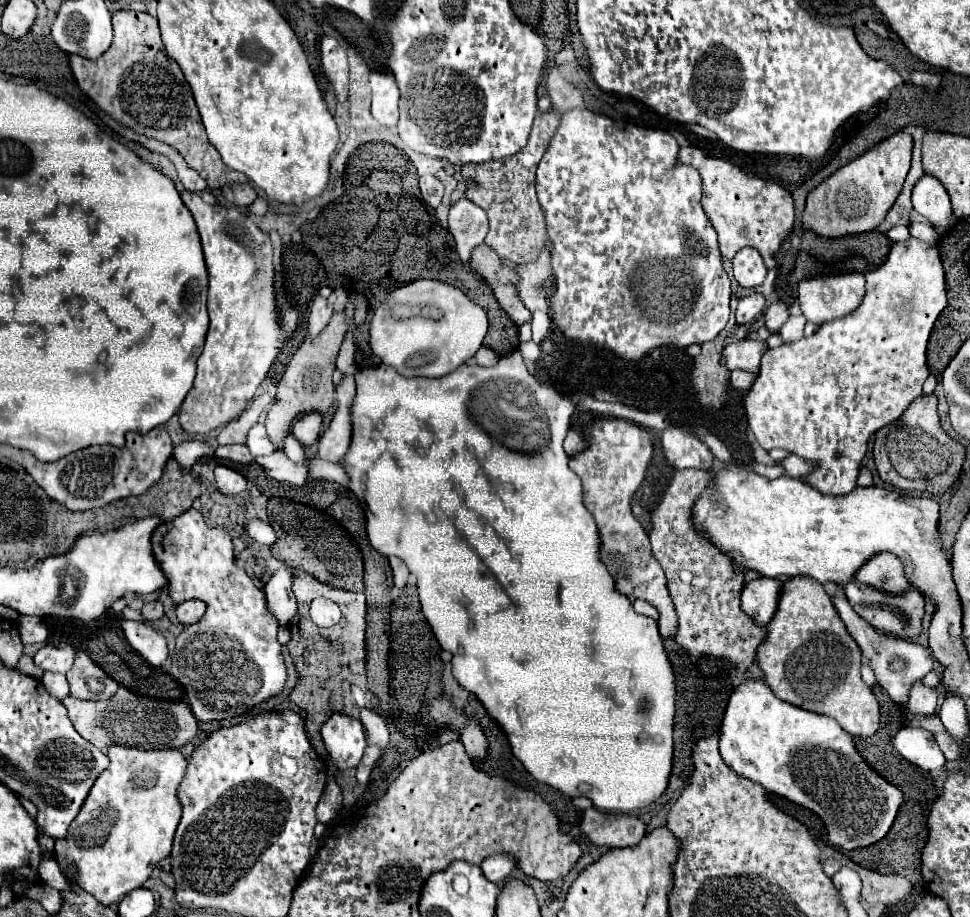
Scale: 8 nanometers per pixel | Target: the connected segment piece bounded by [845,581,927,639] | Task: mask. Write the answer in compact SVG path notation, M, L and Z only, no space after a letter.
M847 583L845 585L847 591L847 599L851 603L851 607L873 627L879 627L883 631L891 631L903 639L915 639L921 633L921 619L925 615L925 597L919 591L909 591L903 597L895 597L895 595L887 595L887 593L879 593L873 587L861 587L861 583Z

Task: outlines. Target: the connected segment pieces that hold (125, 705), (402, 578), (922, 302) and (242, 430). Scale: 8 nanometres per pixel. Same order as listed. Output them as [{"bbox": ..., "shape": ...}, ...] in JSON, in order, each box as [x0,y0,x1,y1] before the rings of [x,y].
[{"bbox":[63,687,197,749],"shape":[[[119,687],[109,701],[79,701],[73,697],[63,699],[75,731],[99,749],[109,745],[137,747],[137,749],[181,749],[197,733],[197,719],[189,705],[183,701],[161,701],[139,697],[125,687]]]},{"bbox":[389,557,409,589],"shape":[[[389,557],[389,563],[391,563],[391,569],[393,569],[393,581],[395,581],[395,587],[397,587],[397,589],[405,587],[407,575],[409,575],[407,565],[405,565],[403,561],[399,561],[397,557]]]},{"bbox":[745,227,949,495],"shape":[[[935,227],[935,231],[937,237],[929,243],[915,237],[893,243],[887,261],[865,275],[863,301],[847,317],[823,323],[813,337],[767,349],[761,359],[757,381],[745,397],[747,423],[757,443],[765,451],[779,447],[813,463],[815,469],[801,479],[825,495],[845,495],[857,487],[857,475],[867,453],[869,437],[895,421],[907,405],[921,395],[921,387],[929,377],[925,349],[933,323],[947,305],[939,247],[949,227]]]},{"bbox":[217,394,268,445],"shape":[[[261,394],[253,401],[252,405],[242,413],[239,419],[231,421],[221,429],[217,435],[219,445],[239,445],[247,443],[247,433],[249,429],[258,422],[259,416],[263,412],[268,402],[267,394]]]}]

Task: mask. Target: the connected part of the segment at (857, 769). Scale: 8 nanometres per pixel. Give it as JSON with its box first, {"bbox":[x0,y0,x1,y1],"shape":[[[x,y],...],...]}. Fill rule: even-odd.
{"bbox":[719,679,903,851],"shape":[[[747,679],[729,697],[721,723],[719,751],[723,761],[741,777],[747,777],[767,791],[777,793],[793,803],[799,803],[817,813],[829,833],[829,841],[845,851],[877,843],[891,829],[895,815],[903,803],[903,793],[879,777],[859,755],[851,735],[831,717],[809,713],[787,701],[779,701],[763,679]]]}

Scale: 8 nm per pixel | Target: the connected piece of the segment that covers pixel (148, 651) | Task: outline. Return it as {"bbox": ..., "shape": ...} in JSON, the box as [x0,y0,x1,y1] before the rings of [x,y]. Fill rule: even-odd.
{"bbox":[121,621,169,667],"shape":[[[121,621],[121,629],[125,633],[127,643],[153,667],[161,667],[163,661],[169,657],[167,641],[163,633],[151,629],[143,621]]]}

